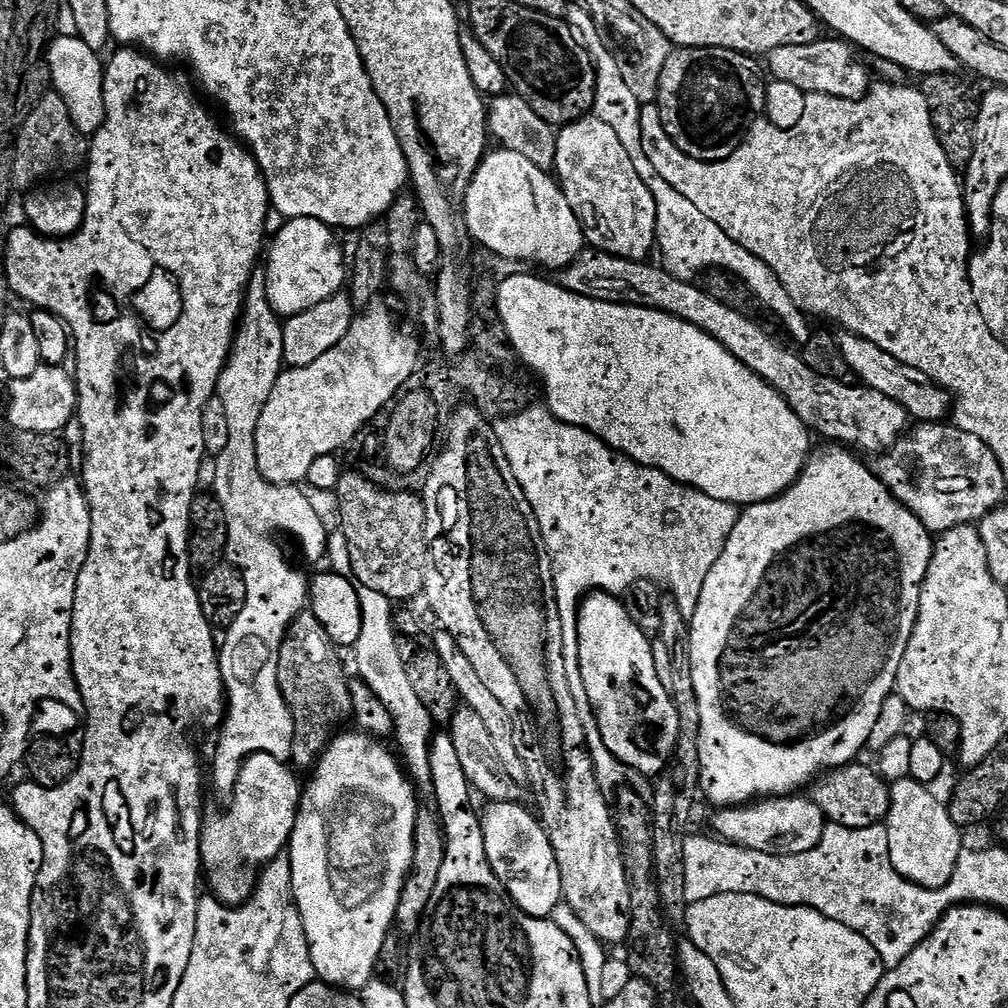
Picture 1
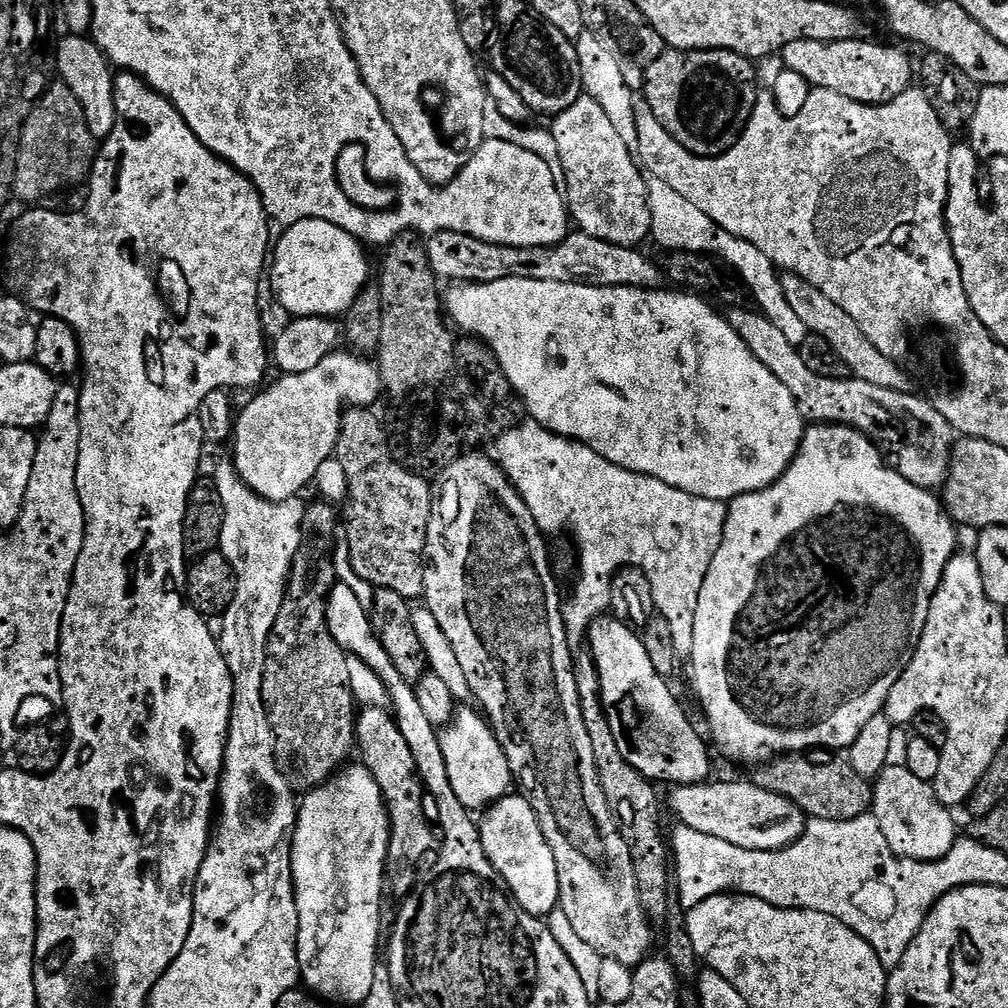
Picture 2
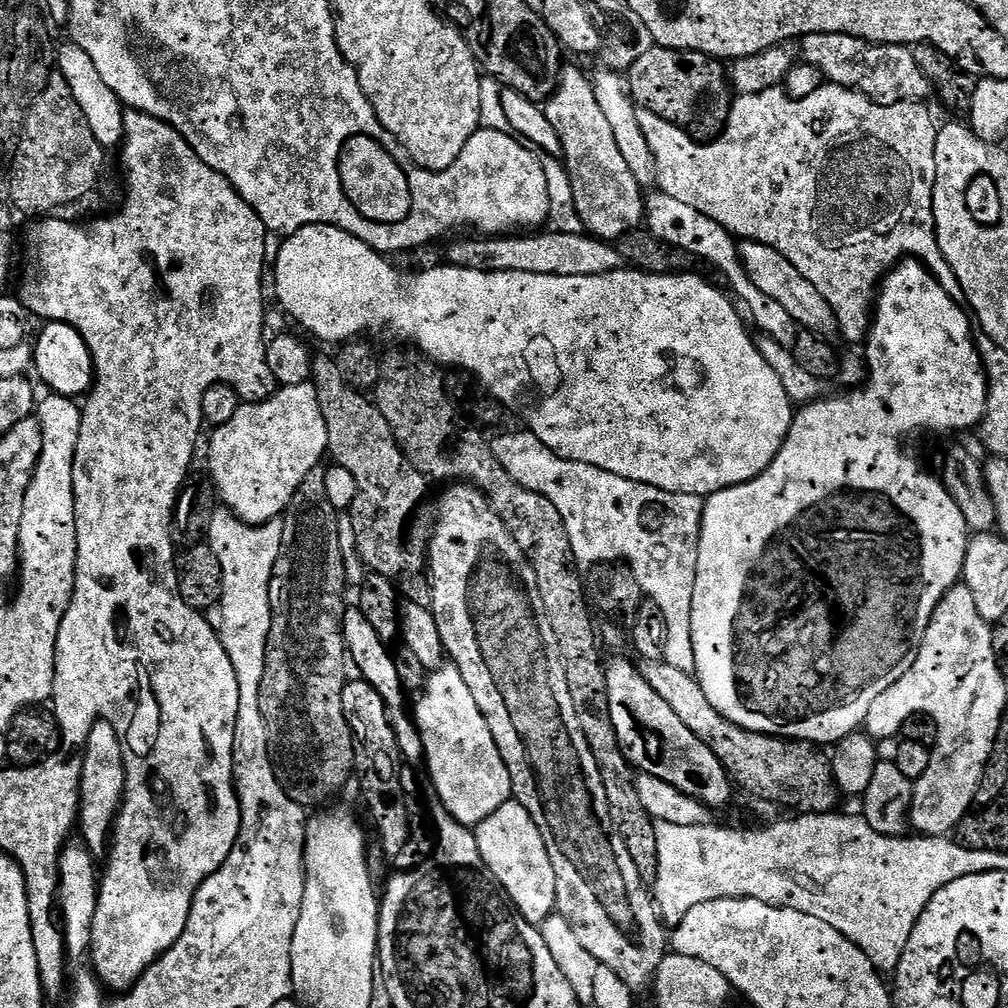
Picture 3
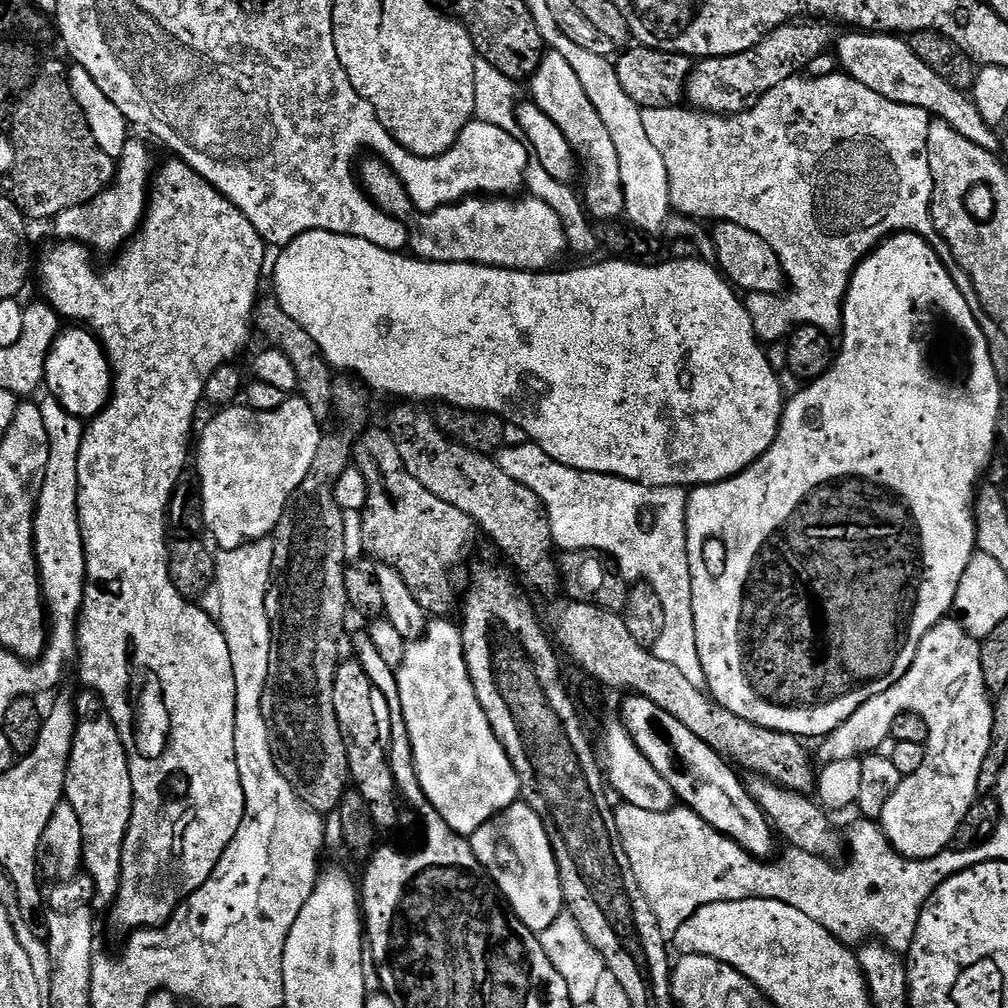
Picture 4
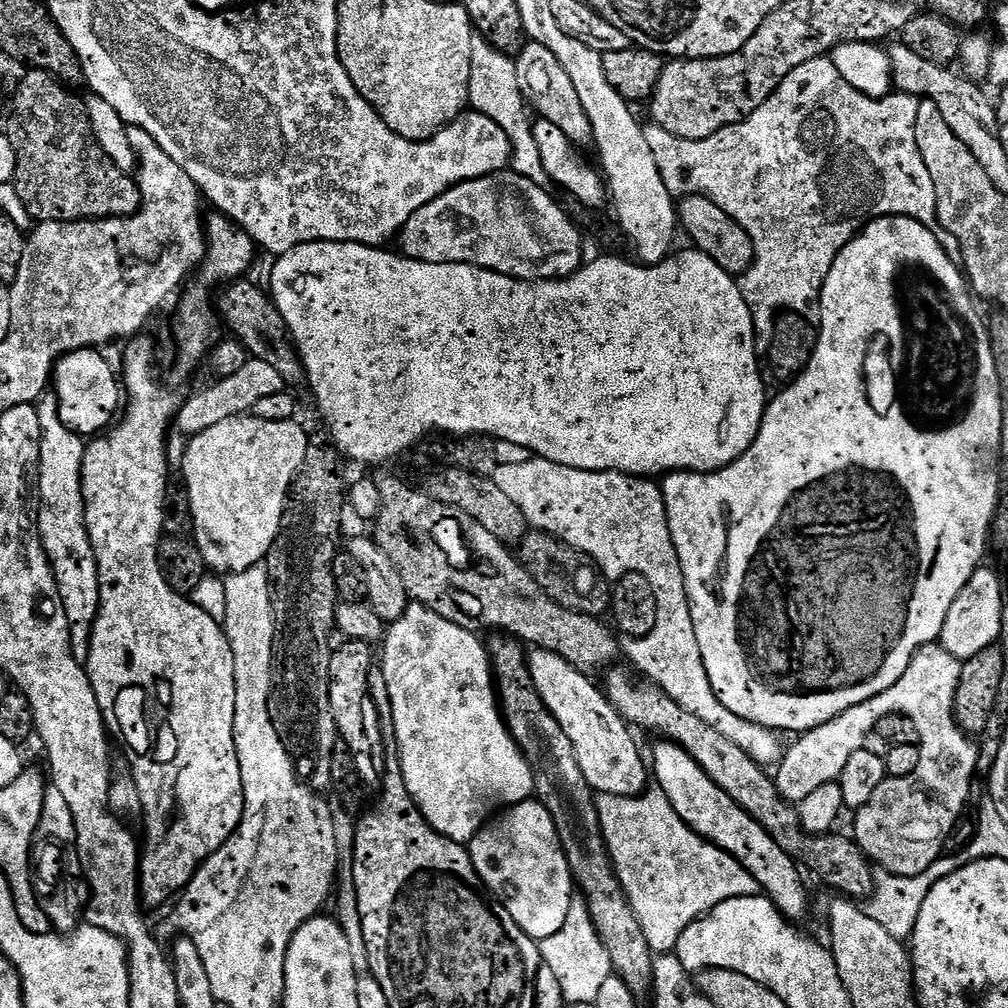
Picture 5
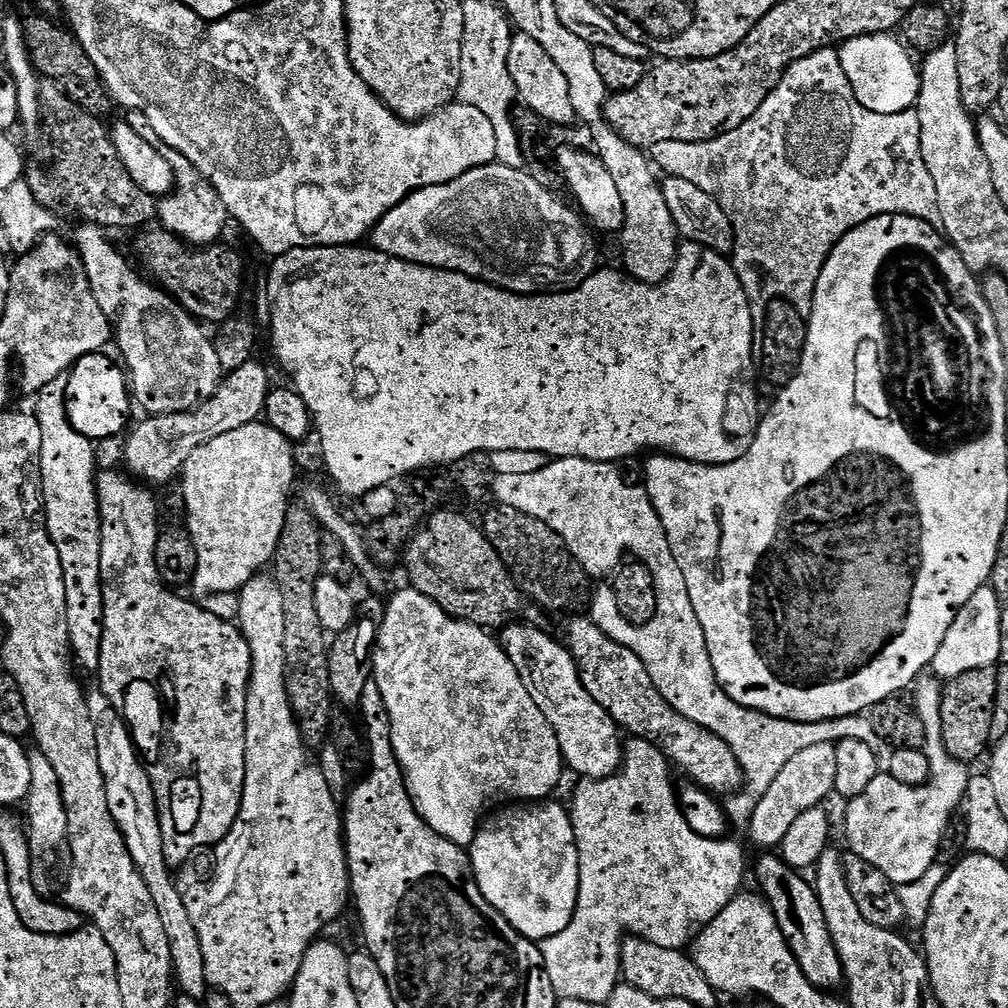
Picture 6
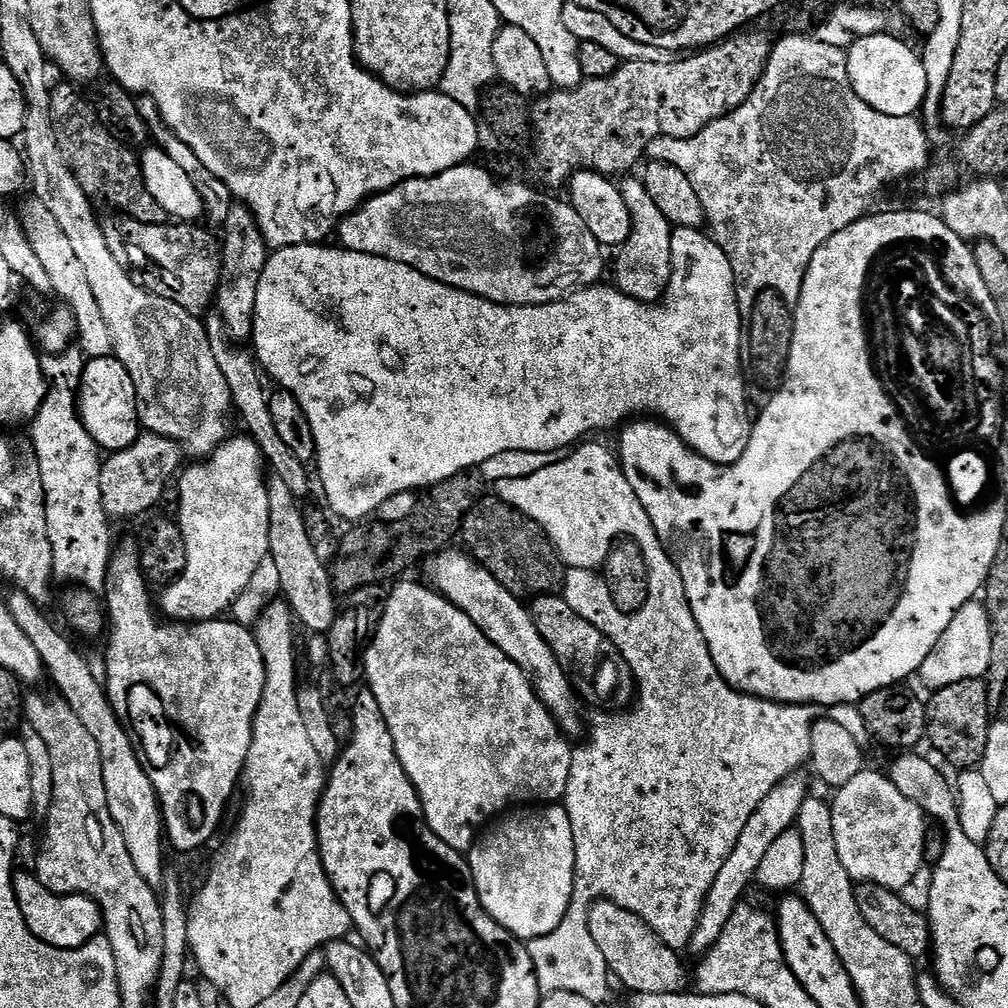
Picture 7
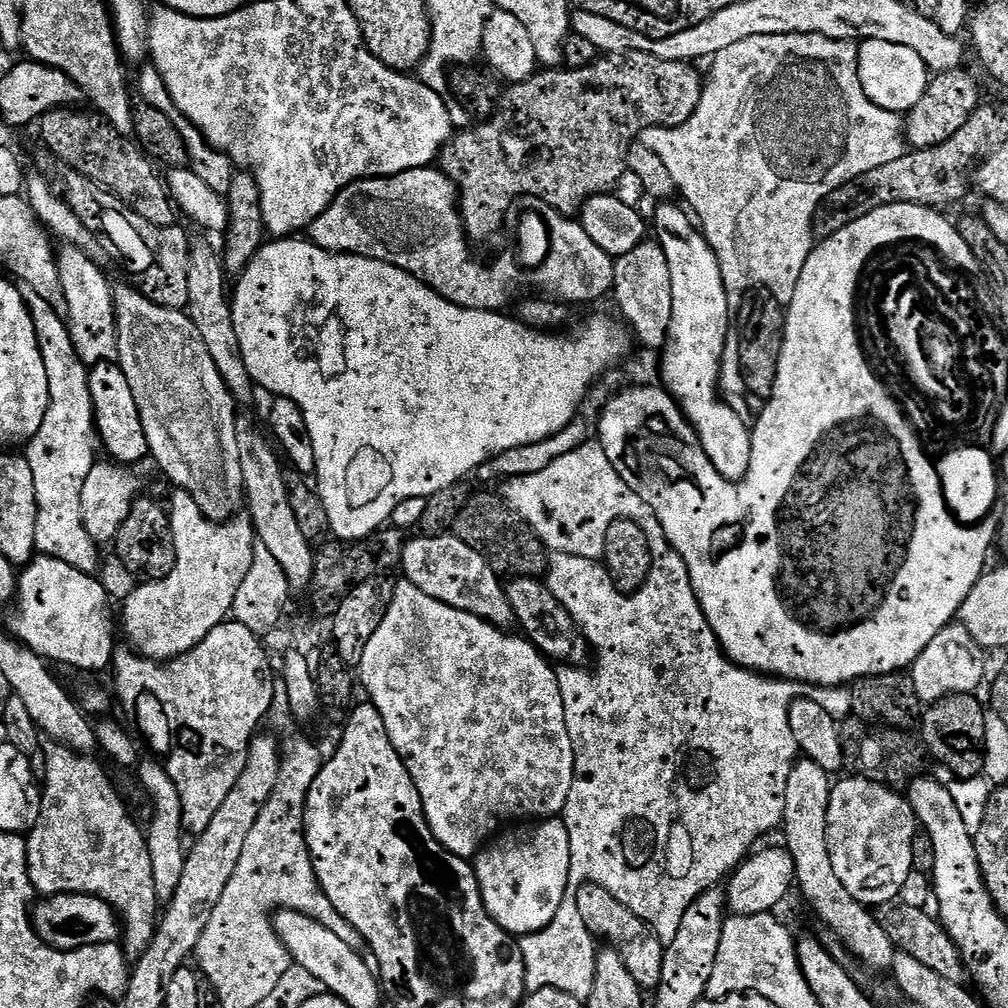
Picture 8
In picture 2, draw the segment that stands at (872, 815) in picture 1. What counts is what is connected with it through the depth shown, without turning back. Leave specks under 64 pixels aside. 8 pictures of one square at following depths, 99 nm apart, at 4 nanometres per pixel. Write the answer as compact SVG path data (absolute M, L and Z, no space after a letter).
M804 754L777 755L770 766L757 767L750 780L763 790L789 799L813 820L853 820L869 815L873 785L865 777L859 776L847 759L824 760L821 764L815 764L808 758Z

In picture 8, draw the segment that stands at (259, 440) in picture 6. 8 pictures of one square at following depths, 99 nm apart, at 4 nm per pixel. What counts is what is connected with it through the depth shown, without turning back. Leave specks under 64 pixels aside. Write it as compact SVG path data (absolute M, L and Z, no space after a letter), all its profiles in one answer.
M176 490L173 493L170 519L176 551L174 570L170 570L164 580L141 583L141 588L134 589L124 604L124 636L132 643L129 644L131 651L145 656L147 660L161 662L186 654L198 646L198 642L202 642L210 630L229 619L238 586L242 586L246 574L250 574L258 547L256 531L247 515L240 514L231 520L213 522L200 513L198 502L194 502L189 492Z

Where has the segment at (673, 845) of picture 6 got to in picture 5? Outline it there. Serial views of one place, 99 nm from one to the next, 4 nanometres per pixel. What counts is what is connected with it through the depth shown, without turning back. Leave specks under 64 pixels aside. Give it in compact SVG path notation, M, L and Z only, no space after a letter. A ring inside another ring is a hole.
M648 790L643 795L634 797L601 795L596 801L596 809L604 831L604 841L608 843L608 855L612 857L616 875L640 920L653 953L671 953L678 938L682 938L682 930L686 930L686 926L690 926L701 916L708 915L714 910L714 906L730 898L754 896L761 891L760 883L731 854L717 848L699 834L688 832L687 825L659 790ZM583 898L573 899L570 914L566 914L566 926L562 926L558 934L539 941L539 945L542 958L558 978L565 1001L569 1005L595 1005L598 993L602 990L602 982L613 975L614 969L610 954L596 932L596 923L588 910L588 901Z

